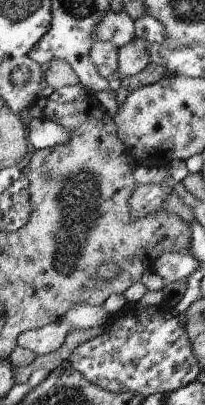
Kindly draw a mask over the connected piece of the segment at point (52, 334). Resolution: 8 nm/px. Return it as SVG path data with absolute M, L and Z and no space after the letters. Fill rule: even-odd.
M63 320L43 328L27 330L18 337L18 346L34 351L37 355L45 355L57 351L63 345L67 333L73 328L69 322Z

